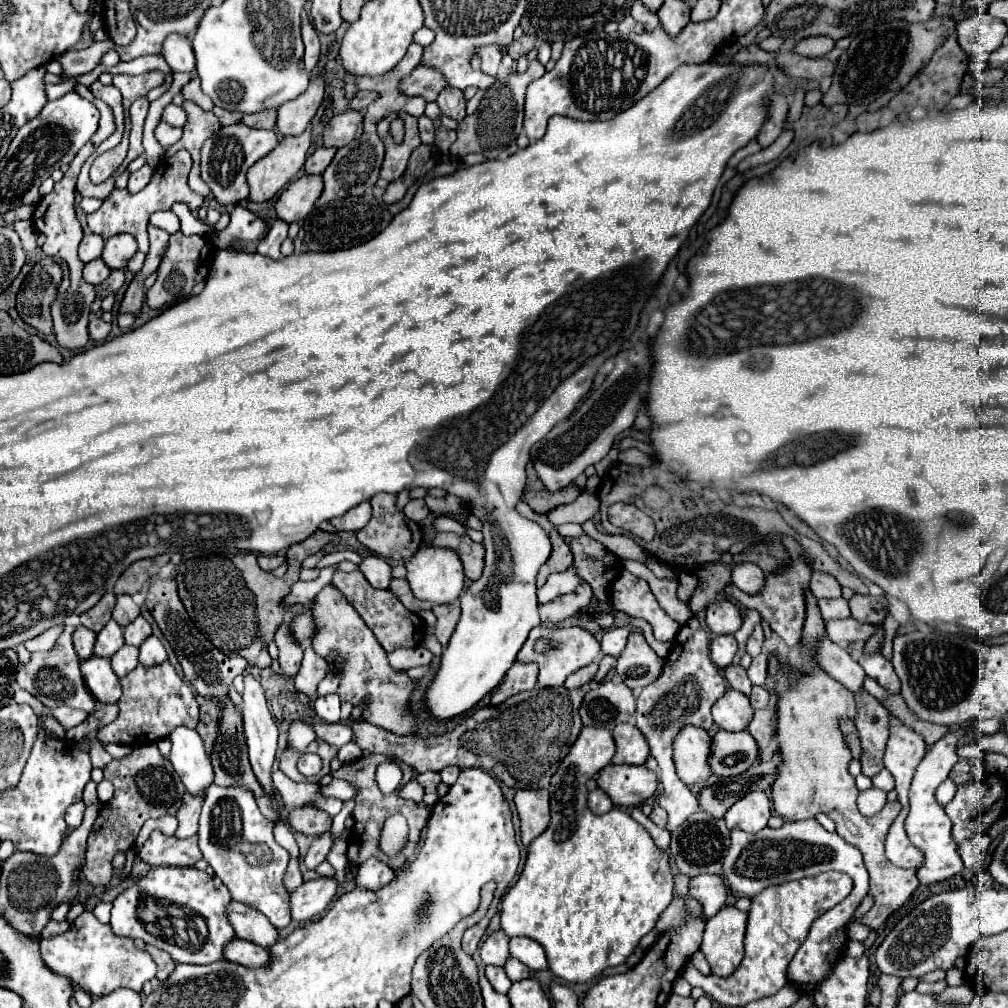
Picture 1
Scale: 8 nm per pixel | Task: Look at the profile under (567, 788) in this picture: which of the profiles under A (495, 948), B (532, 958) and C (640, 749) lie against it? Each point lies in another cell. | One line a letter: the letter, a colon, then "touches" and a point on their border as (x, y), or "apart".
A: touches (505, 932)
B: touches (536, 942)
C: touches (615, 747)

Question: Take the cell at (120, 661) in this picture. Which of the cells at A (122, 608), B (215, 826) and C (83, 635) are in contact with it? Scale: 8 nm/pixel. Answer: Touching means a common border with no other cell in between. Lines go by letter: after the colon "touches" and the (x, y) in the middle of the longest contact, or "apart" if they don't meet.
A: apart
B: apart
C: apart

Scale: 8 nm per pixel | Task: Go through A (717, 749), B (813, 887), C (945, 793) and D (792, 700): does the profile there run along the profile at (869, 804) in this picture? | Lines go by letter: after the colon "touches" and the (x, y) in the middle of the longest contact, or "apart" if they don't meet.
A: apart
B: apart
C: apart
D: touches (865, 814)

